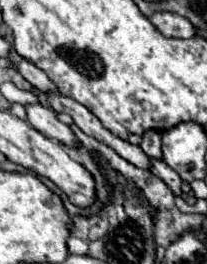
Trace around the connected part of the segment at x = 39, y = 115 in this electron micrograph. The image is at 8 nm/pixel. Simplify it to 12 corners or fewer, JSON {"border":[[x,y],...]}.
{"border":[[27,105],[27,119],[45,137],[71,149],[79,139],[53,109]]}

